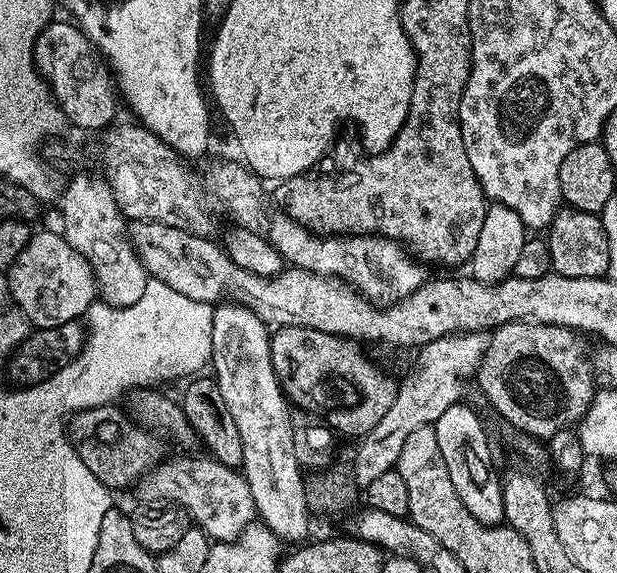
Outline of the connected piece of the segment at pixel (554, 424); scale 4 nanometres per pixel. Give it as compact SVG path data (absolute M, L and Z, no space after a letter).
M507 323L491 332L488 348L480 362L478 372L480 387L484 390L489 405L510 426L517 427L524 437L547 441L556 431L579 424L590 409L598 388L592 372L590 347L587 347L580 339L583 338L570 327L542 325L541 323Z

